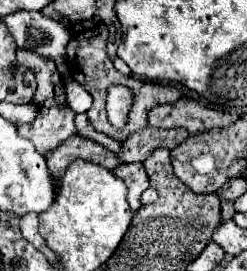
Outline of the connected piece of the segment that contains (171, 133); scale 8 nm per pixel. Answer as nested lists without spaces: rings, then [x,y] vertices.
[[[144,128],[136,134],[132,134],[124,144],[122,152],[118,154],[120,160],[124,162],[144,162],[148,154],[152,154],[156,148],[176,148],[182,144],[190,134],[184,132],[184,128],[174,128],[174,130],[156,130],[156,128]]]

